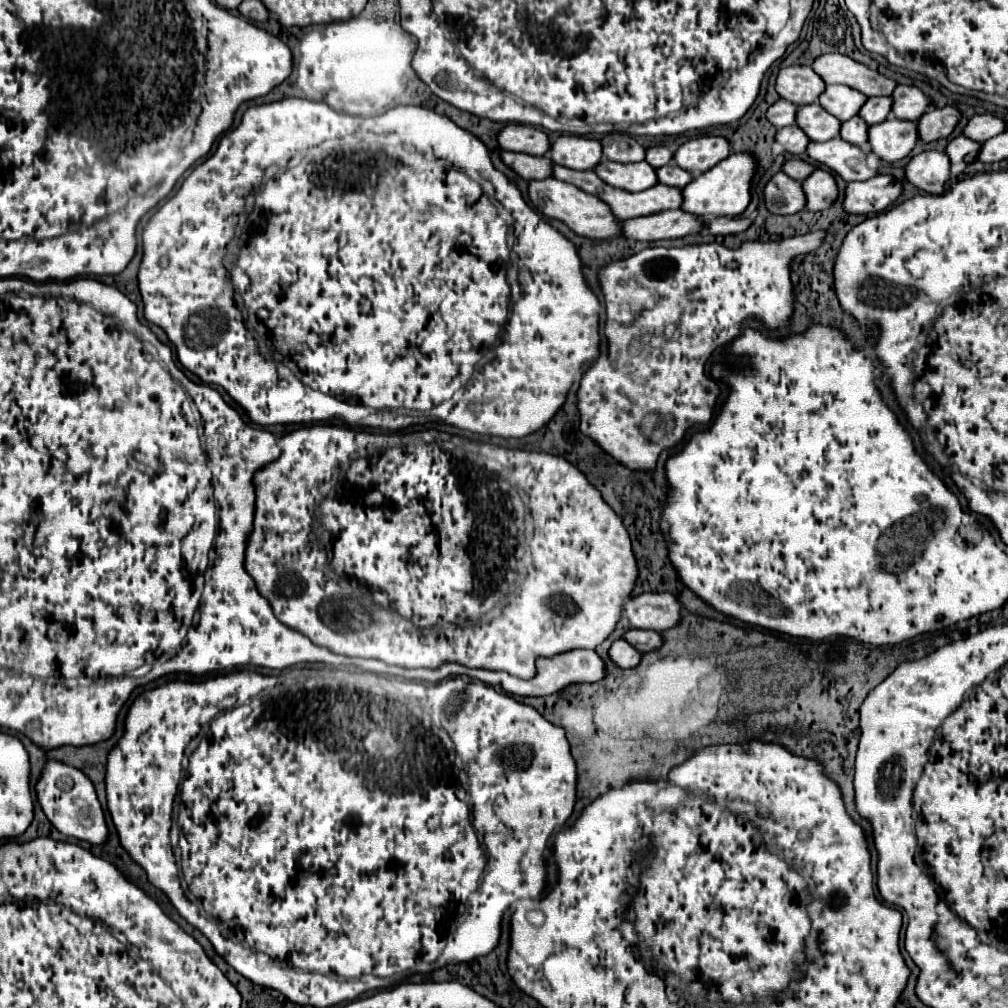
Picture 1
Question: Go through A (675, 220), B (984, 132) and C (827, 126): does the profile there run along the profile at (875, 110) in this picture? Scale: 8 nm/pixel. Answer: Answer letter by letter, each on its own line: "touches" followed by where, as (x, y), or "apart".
A: apart
B: apart
C: apart

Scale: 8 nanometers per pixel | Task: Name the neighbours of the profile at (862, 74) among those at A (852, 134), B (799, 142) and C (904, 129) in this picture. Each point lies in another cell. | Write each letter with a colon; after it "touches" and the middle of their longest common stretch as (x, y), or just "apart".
A: apart
B: apart
C: apart

